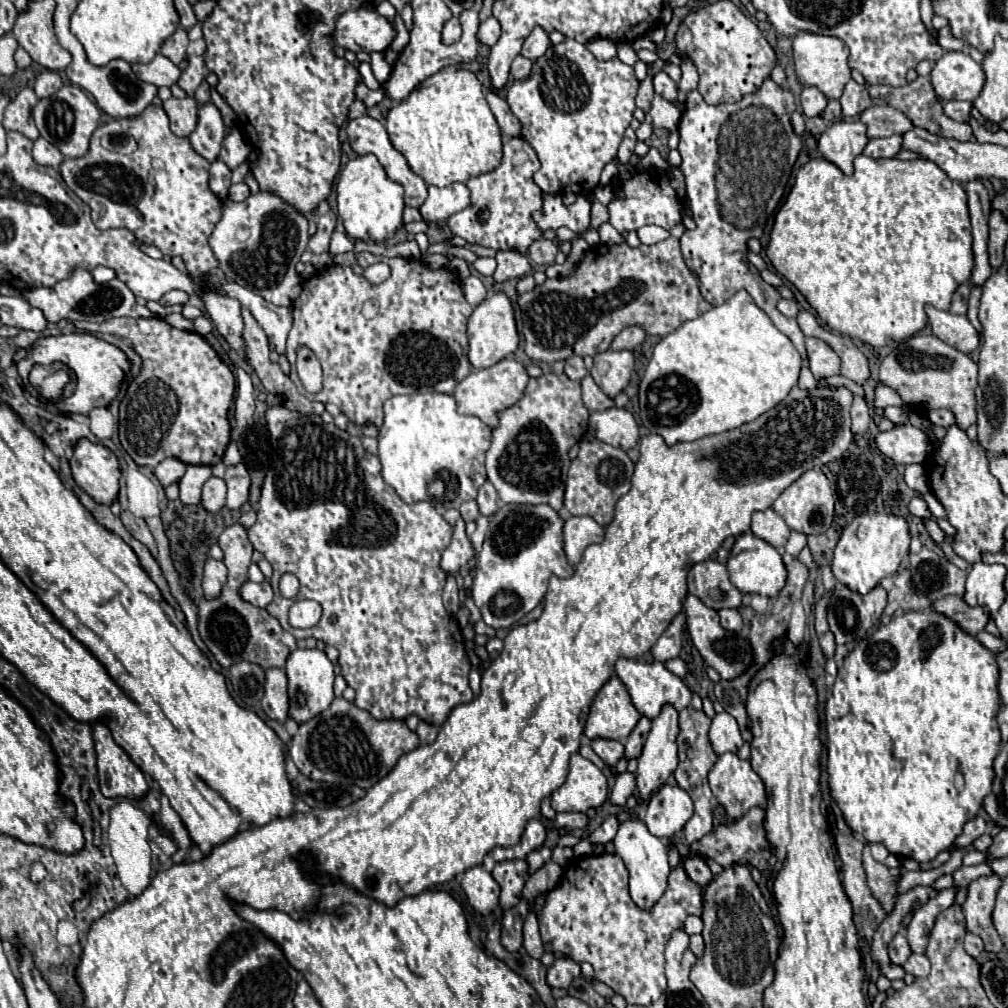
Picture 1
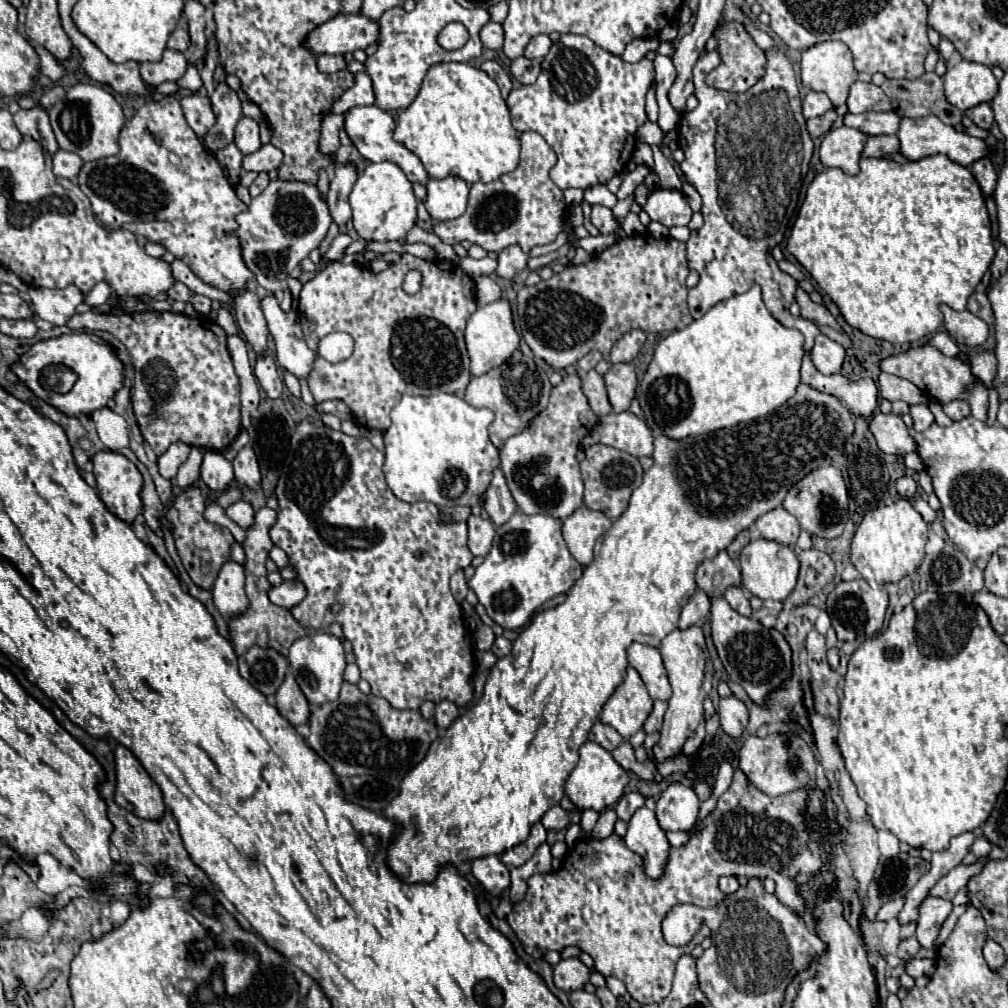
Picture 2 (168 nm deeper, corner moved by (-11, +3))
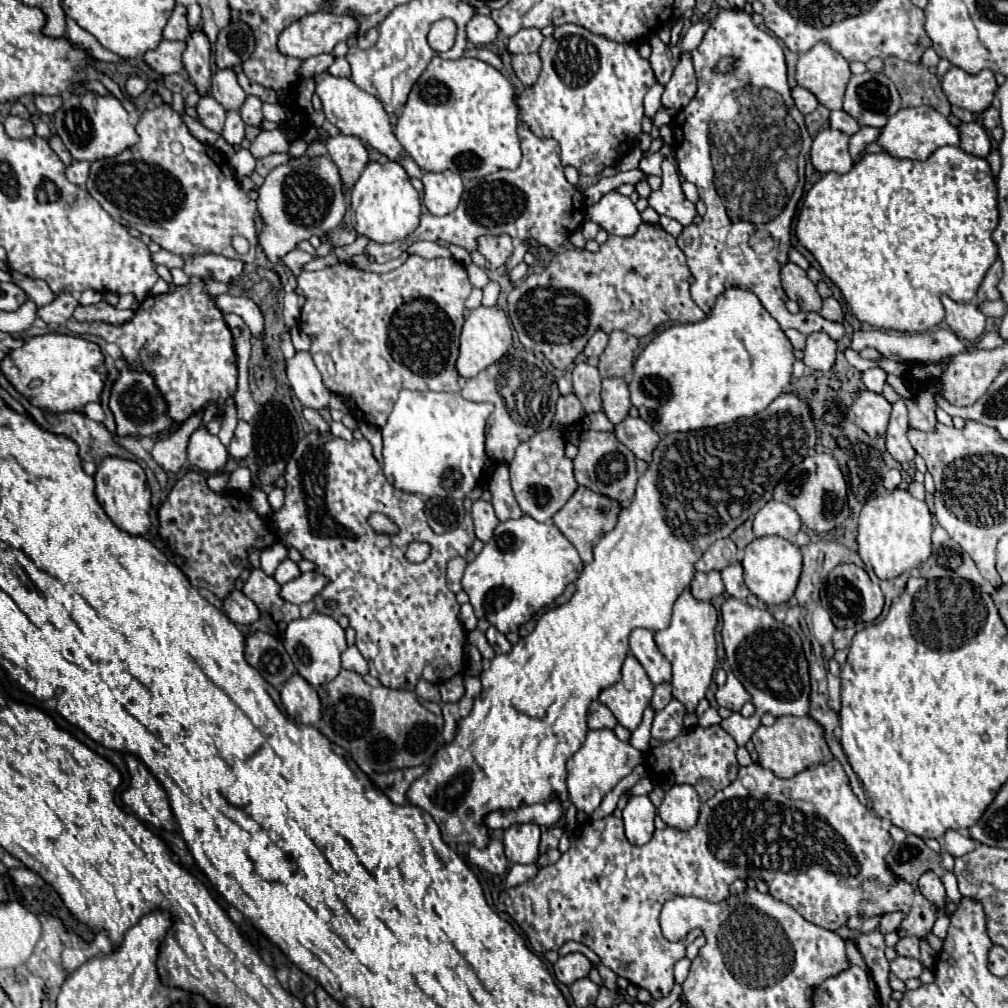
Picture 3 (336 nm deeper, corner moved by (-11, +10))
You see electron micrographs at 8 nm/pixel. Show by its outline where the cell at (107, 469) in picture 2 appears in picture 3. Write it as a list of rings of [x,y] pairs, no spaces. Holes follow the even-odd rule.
[[[108,456],[102,460],[96,472],[96,496],[106,514],[114,520],[114,524],[132,534],[144,536],[150,530],[150,488],[146,484],[146,474],[138,462],[122,460],[116,456]]]

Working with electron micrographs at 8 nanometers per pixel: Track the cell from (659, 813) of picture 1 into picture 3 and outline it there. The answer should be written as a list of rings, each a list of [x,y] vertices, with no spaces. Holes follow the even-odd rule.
[[[674,784],[666,792],[658,808],[660,818],[670,828],[678,828],[678,830],[692,828],[698,820],[698,812],[700,812],[700,798],[690,784]]]

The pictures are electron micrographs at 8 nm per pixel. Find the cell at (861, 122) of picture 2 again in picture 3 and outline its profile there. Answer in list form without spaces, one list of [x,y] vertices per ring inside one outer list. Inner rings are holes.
[[[836,110],[836,112],[830,112],[830,126],[832,128],[836,128],[836,130],[840,130],[840,132],[844,132],[844,134],[854,134],[854,132],[858,132],[858,122],[852,118],[852,116],[848,116],[844,110]]]

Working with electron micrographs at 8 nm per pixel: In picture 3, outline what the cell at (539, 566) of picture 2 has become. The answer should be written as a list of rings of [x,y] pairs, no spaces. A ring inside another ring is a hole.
[[[522,516],[496,526],[492,540],[466,566],[462,590],[468,594],[476,618],[486,618],[502,634],[508,634],[518,632],[536,612],[550,606],[580,576],[582,568],[576,548],[554,524]]]

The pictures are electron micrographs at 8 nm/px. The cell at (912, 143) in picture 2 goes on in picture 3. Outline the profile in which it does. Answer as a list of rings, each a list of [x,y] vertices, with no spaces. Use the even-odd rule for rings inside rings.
[[[918,106],[918,108],[902,108],[894,116],[888,118],[888,124],[880,130],[876,140],[878,146],[892,158],[910,158],[910,160],[926,160],[940,146],[958,146],[960,136],[958,130],[934,108]]]

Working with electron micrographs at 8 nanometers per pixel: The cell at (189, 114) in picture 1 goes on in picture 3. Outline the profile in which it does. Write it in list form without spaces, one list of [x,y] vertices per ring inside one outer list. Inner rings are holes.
[[[204,96],[198,102],[198,114],[202,118],[202,124],[212,130],[212,132],[222,132],[224,130],[224,120],[226,120],[226,110],[212,98],[212,96]]]

